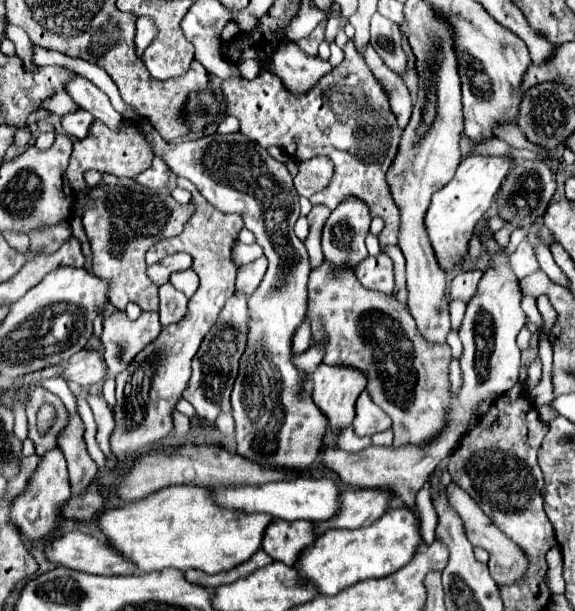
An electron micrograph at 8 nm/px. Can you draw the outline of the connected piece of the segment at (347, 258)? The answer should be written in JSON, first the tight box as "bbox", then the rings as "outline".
{"bbox":[321,199,369,267],"outline":[[[347,199],[345,203],[339,203],[323,227],[321,245],[325,259],[335,265],[347,263],[349,267],[363,261],[367,257],[365,237],[369,233],[369,225],[369,207],[365,207],[361,199]]]}

